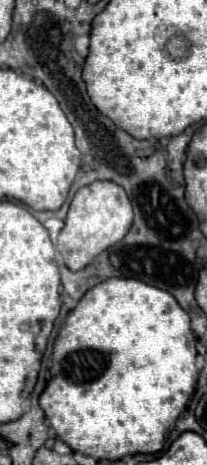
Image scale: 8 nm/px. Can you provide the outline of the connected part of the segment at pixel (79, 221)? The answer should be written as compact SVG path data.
M94 181L86 187L80 187L70 203L66 225L58 237L58 251L64 257L64 263L72 271L84 269L98 253L106 251L130 231L132 225L132 203L126 197L126 191L114 181Z

